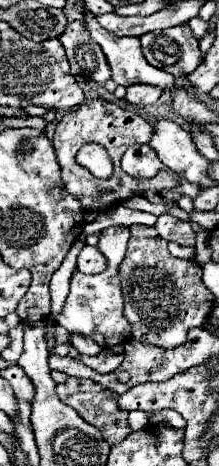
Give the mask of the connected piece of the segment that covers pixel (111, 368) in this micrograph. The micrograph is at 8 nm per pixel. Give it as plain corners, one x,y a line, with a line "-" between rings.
101,350
99,356
79,356
79,360
89,366
89,368
95,368
97,372
103,372
103,374
109,374
109,372
115,372
121,362
123,362
123,354
113,354
109,350

